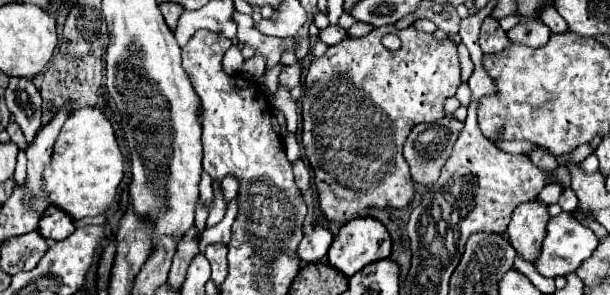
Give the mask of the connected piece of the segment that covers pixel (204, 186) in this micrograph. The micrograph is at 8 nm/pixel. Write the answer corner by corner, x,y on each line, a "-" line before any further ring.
207,172
201,174
201,184
199,184
199,190
201,190
201,200
203,204
211,204
211,198
213,198
213,188
211,188
211,176

